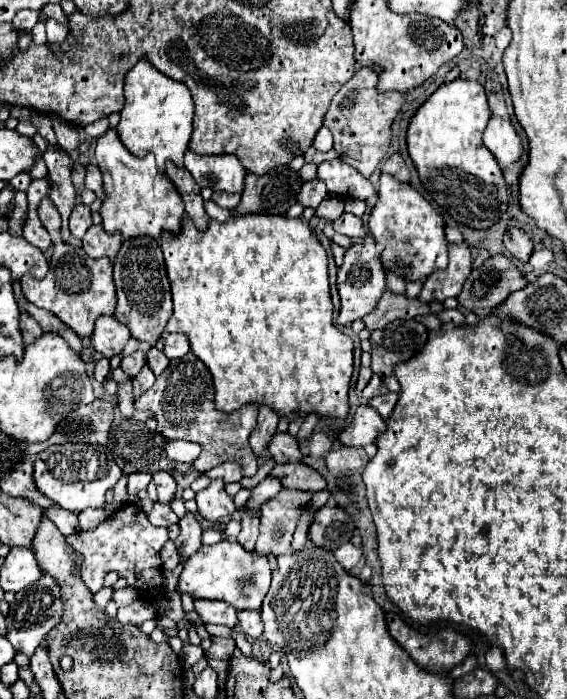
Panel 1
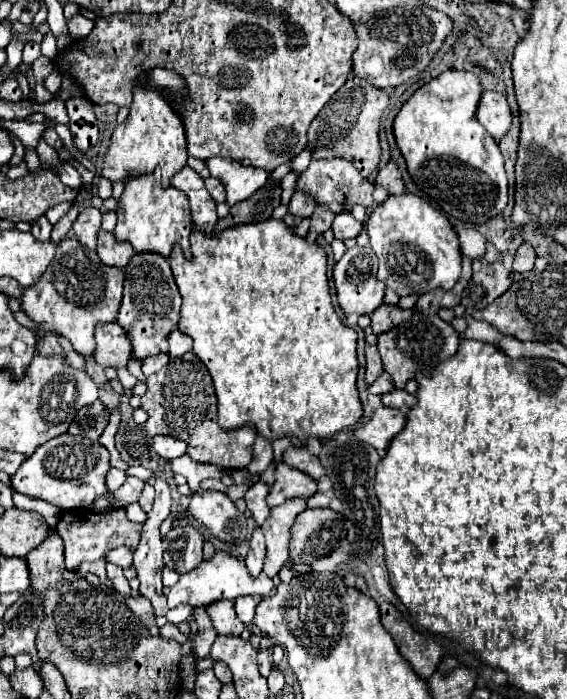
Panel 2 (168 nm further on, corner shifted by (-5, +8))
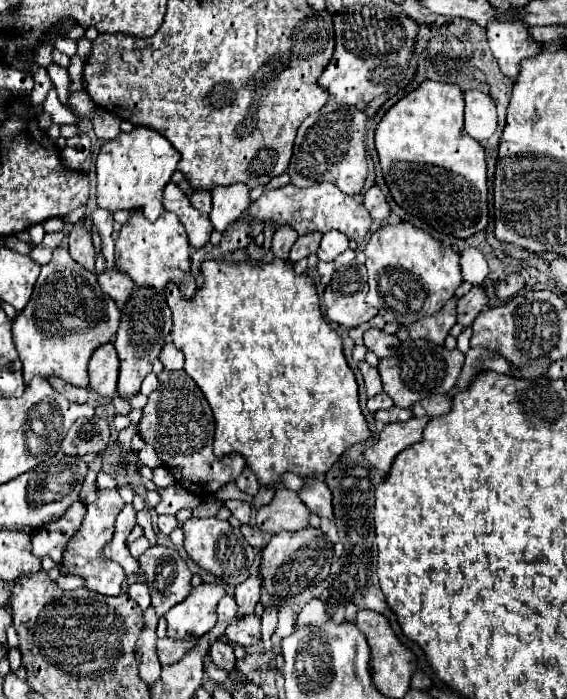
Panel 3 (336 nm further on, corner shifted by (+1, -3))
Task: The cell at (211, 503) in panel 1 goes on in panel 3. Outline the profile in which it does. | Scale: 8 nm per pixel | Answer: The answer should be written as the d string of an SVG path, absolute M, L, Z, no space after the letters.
M190 517L184 521L182 531L184 531L184 547L188 555L202 569L220 577L224 585L238 585L244 579L248 579L248 575L258 573L254 547L250 547L244 535L240 533L240 529L230 527L228 521L222 521L218 517Z

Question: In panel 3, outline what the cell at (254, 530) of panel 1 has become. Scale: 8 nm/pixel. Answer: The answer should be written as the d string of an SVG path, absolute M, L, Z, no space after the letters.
M258 573L256 575L250 575L244 583L236 585L234 599L240 605L238 617L244 617L244 615L248 615L248 613L254 611L256 603L260 601L260 585L262 585L262 579L260 579Z

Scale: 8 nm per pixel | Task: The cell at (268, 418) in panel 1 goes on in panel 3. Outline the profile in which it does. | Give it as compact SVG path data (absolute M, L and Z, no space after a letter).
M244 467L242 475L236 479L236 485L238 485L240 491L246 491L246 493L252 495L252 497L254 497L254 495L258 493L258 489L260 489L260 483L258 483L256 475L250 471L250 467Z

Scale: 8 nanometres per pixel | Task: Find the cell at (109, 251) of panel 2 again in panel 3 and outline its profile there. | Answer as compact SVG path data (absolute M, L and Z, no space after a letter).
M104 269L102 273L98 273L98 283L104 289L104 293L108 293L116 299L120 309L128 301L128 295L132 293L132 287L134 287L134 283L128 279L128 275L120 273L118 269Z

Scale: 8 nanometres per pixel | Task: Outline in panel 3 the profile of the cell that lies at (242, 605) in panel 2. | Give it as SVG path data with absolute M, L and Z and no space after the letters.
M226 595L226 597L218 603L216 613L218 613L218 621L228 621L228 619L236 617L236 613L238 613L236 599L234 599L234 597L230 597L230 595Z

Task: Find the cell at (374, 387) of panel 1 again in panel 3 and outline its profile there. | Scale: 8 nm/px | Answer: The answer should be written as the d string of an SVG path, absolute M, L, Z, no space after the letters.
M384 391L368 399L368 411L372 411L372 413L376 413L378 409L390 409L392 405L394 405L394 403L392 403L390 395L388 395L388 393L384 393Z

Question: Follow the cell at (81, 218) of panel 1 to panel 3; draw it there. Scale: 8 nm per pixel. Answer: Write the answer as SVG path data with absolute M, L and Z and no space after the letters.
M76 223L68 235L68 249L74 261L78 261L82 267L94 271L94 245L92 245L92 233L84 229L82 223Z

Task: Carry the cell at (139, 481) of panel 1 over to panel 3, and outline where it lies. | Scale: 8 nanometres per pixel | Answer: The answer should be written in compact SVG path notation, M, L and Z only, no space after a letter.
M102 489L100 497L96 503L86 507L86 517L84 523L78 531L78 535L74 535L68 543L68 549L64 553L64 565L70 573L74 575L82 575L86 579L86 587L90 591L102 593L102 595L120 595L122 591L122 581L126 579L124 569L118 563L112 563L104 557L102 549L104 545L112 539L114 535L114 523L118 513L124 509L124 499L120 497L120 493L116 489Z

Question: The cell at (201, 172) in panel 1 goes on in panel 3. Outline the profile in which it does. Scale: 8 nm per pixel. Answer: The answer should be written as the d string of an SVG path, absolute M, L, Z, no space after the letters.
M244 183L232 187L218 185L212 189L212 211L210 221L216 231L224 231L250 207L250 189Z

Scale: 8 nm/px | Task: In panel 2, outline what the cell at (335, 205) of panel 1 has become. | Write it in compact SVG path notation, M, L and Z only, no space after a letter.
M316 206L314 214L310 216L310 234L316 234L316 236L324 234L330 228L332 220L334 220L334 214L330 210L326 210L324 206Z

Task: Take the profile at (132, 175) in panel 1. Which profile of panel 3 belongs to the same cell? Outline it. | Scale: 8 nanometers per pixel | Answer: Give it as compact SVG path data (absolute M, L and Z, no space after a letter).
M140 209L132 211L130 219L122 225L120 235L116 239L116 267L120 271L128 273L136 285L148 285L148 287L156 287L158 291L162 291L166 287L166 283L174 281L180 287L180 291L184 293L184 297L188 297L188 299L196 291L196 279L190 271L190 245L184 235L184 225L180 225L180 219L176 219L176 215L172 215L170 211L162 213L156 221L148 221Z

